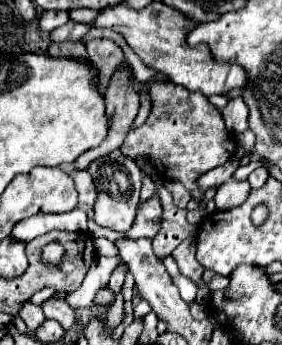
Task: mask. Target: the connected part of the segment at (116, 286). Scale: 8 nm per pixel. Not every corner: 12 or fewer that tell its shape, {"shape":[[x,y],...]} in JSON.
{"shape":[[125,264],[113,270],[109,286],[113,294],[121,290],[127,266]]}

